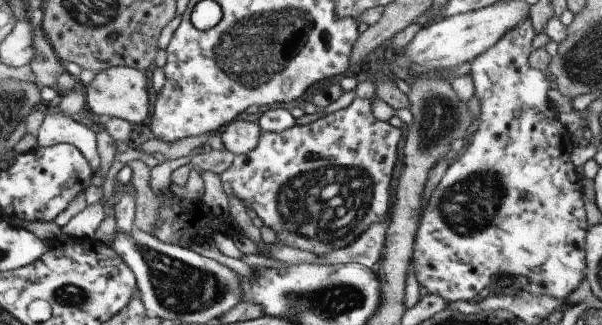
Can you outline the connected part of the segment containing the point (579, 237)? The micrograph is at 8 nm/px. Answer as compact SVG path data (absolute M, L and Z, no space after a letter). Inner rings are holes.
M530 20L524 23L517 23L513 28L505 31L504 35L501 35L495 44L492 44L481 54L474 56L470 60L469 73L473 78L474 95L479 98L481 108L478 116L480 123L477 126L477 130L465 142L464 149L457 159L449 163L443 176L433 187L418 220L418 227L412 244L412 255L410 256L414 277L428 293L437 294L439 298L443 298L449 303L456 300L470 301L474 299L479 294L479 290L487 286L491 276L497 276L497 274L503 274L503 272L505 274L513 274L524 291L534 295L552 296L556 299L565 299L567 295L579 286L579 282L583 278L586 223L583 201L581 201L581 182L577 179L574 166L568 157L574 146L570 138L570 132L561 125L557 111L548 104L546 92L549 88L546 77L541 71L533 70L528 65L527 59L529 53L533 50L531 41L534 35L535 32Z

